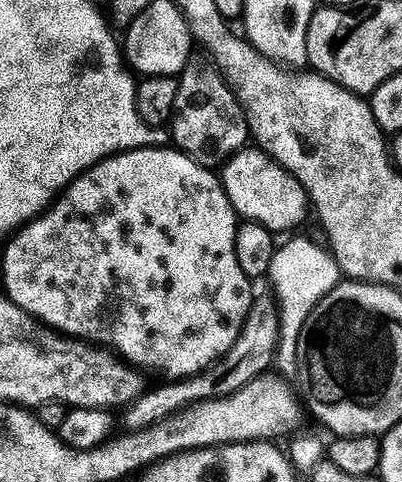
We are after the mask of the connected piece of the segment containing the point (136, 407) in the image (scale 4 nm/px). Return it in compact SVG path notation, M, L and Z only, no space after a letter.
M266 290L257 295L252 302L252 309L248 311L248 321L244 329L232 344L232 348L221 360L216 361L211 368L204 369L199 376L179 382L165 383L165 388L156 388L153 392L145 391L141 396L129 404L123 413L124 420L130 425L131 431L142 432L152 428L162 421L168 420L177 412L191 408L193 404L201 404L207 400L226 398L238 390L242 390L250 382L265 375L276 363L276 351L279 348L280 313L277 301L271 291Z

